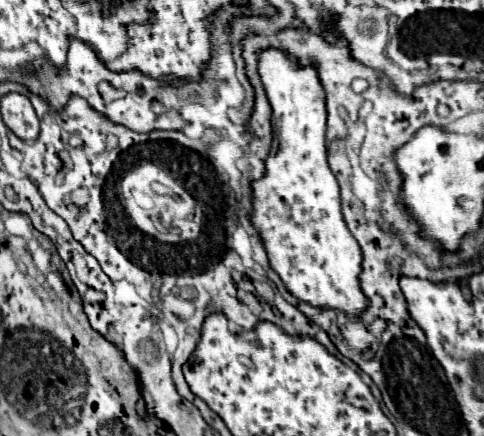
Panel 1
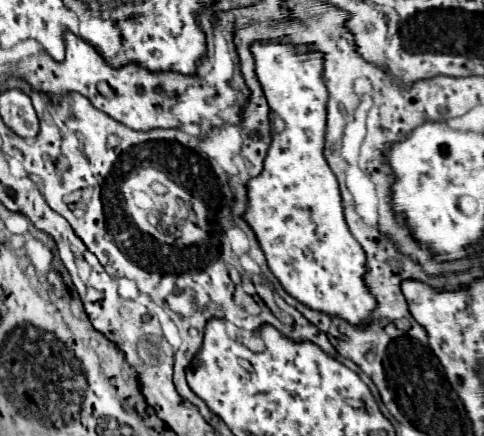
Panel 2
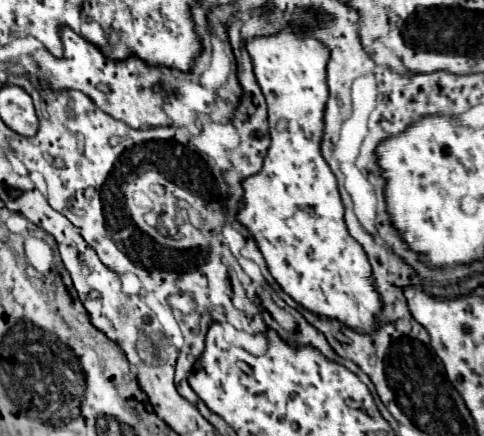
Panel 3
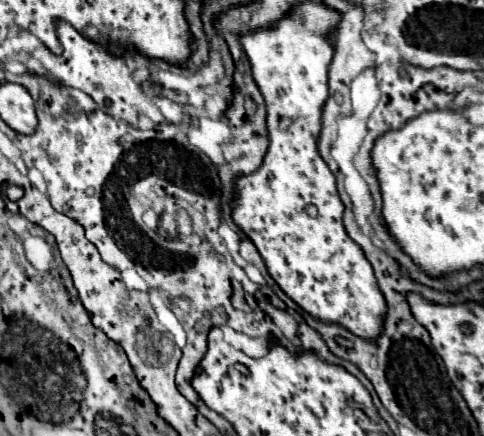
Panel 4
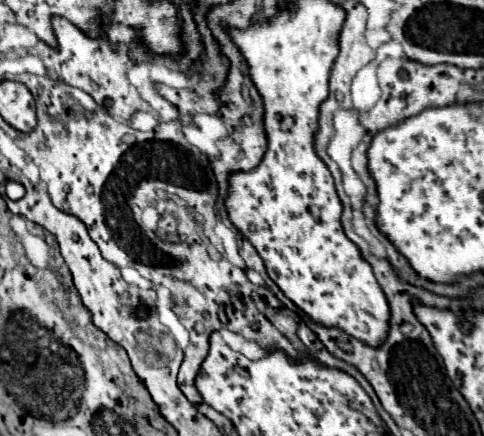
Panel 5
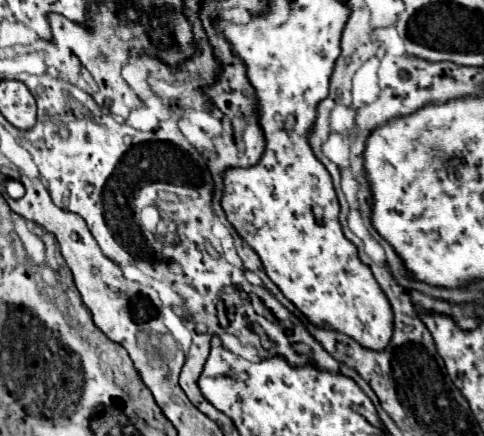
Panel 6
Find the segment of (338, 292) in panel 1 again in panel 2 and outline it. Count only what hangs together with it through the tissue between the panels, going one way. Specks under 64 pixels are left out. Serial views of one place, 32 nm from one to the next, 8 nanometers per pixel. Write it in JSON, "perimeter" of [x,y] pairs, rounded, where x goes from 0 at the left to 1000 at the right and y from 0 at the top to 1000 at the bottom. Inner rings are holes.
{"perimeter":[[[566,96],[525,101],[521,124],[529,133],[533,183],[558,239],[562,330],[545,367],[545,394],[512,417],[517,477],[504,500],[529,532],[558,619],[583,647],[583,656],[599,679],[607,679],[612,688],[649,711],[698,720],[723,743],[752,743],[764,716],[773,711],[777,693],[769,688],[760,661],[752,656],[756,624],[752,573],[731,550],[711,509],[698,413],[669,362],[678,211],[661,174],[661,124],[649,119],[620,124],[599,101],[566,101]]]}

